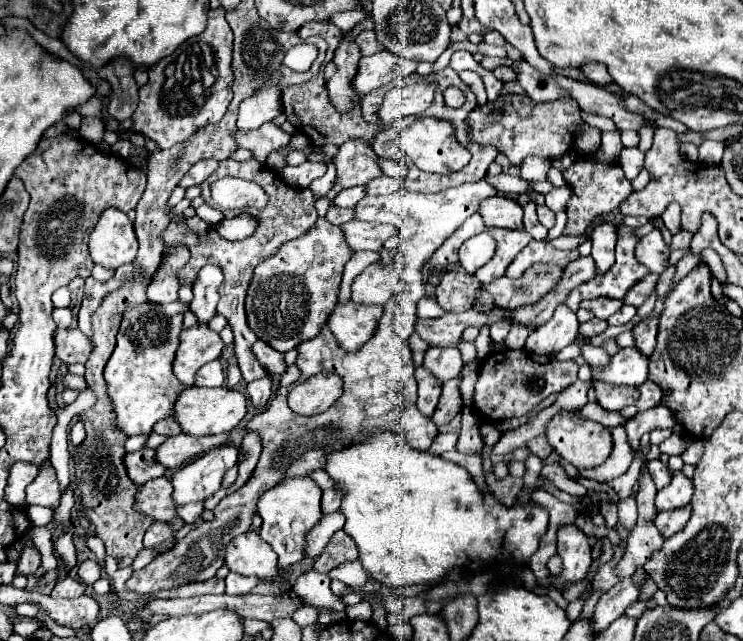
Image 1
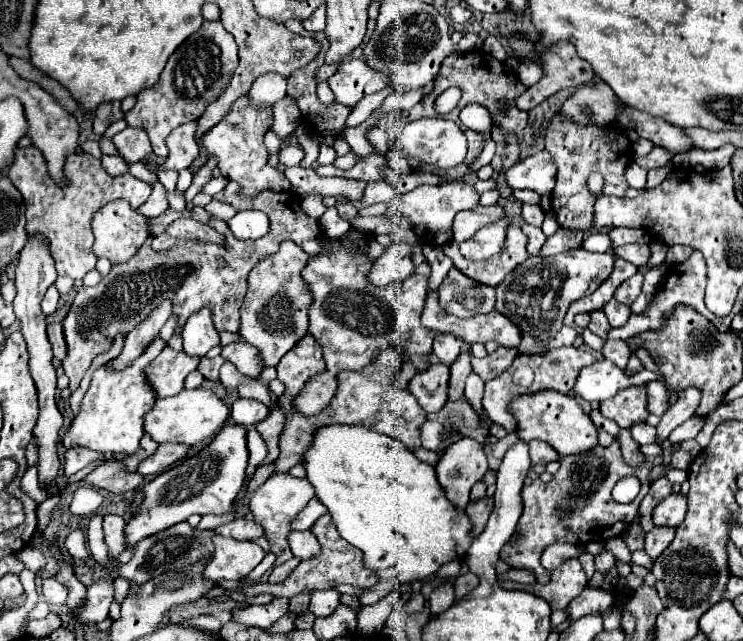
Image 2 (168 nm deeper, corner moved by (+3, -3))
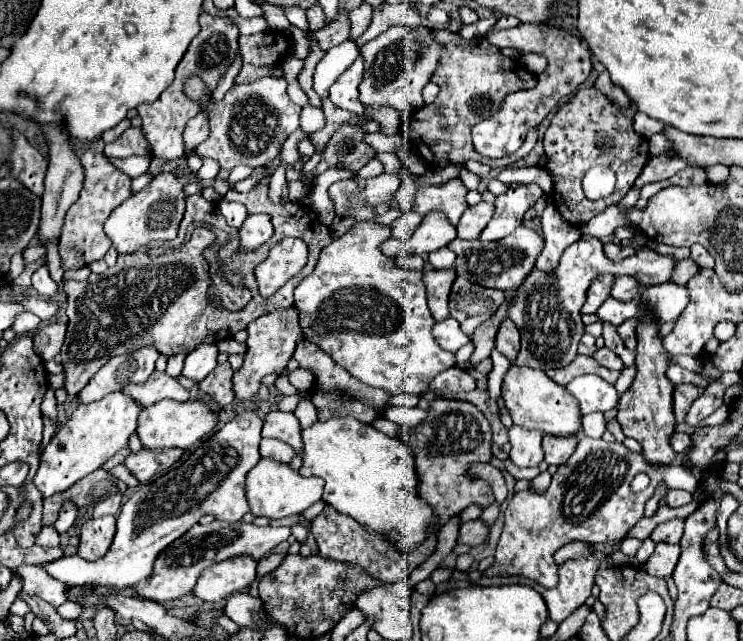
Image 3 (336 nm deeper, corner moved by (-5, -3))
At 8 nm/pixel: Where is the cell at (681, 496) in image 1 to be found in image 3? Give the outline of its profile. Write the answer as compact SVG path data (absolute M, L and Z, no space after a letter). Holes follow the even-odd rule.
M672 519L666 523L658 523L650 535L654 543L680 543L684 533L684 519Z

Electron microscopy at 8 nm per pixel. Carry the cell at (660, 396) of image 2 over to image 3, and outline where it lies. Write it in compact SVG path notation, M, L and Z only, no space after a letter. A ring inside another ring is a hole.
M676 385L674 389L674 415L678 423L684 423L684 417L690 409L690 405L702 395L704 391L694 385Z

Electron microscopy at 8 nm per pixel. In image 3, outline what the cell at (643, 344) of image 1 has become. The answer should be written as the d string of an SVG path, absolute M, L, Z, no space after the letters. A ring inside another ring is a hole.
M606 347L596 349L596 353L594 353L592 357L594 357L600 365L604 365L604 367L608 367L608 369L622 371L622 361L620 361L620 359L616 359L616 355L614 355L610 349L606 349Z

